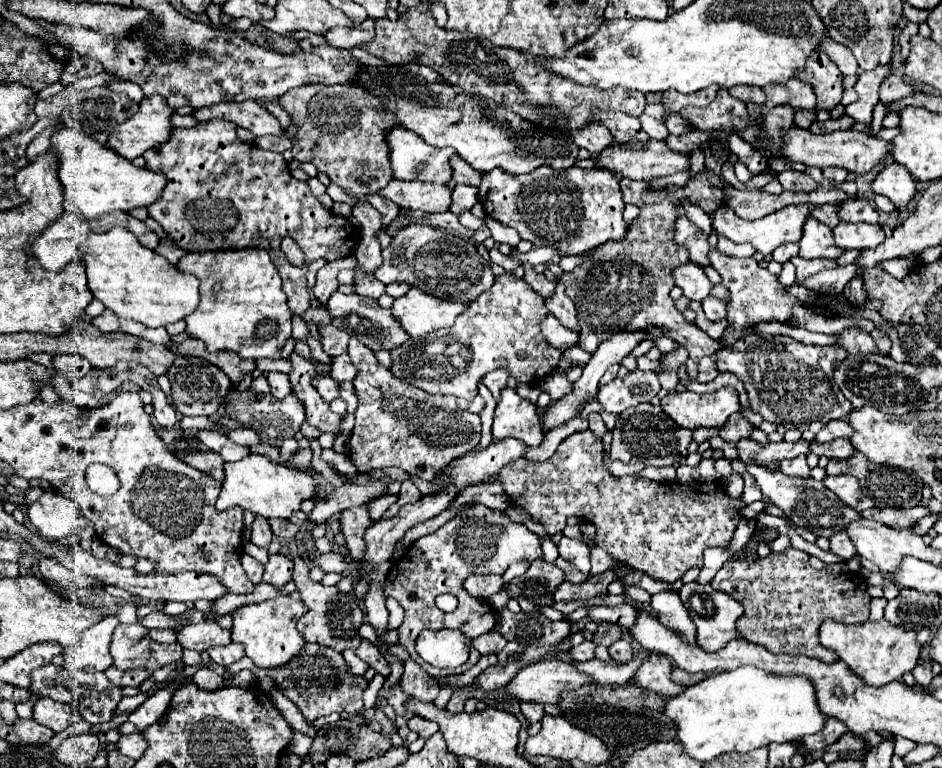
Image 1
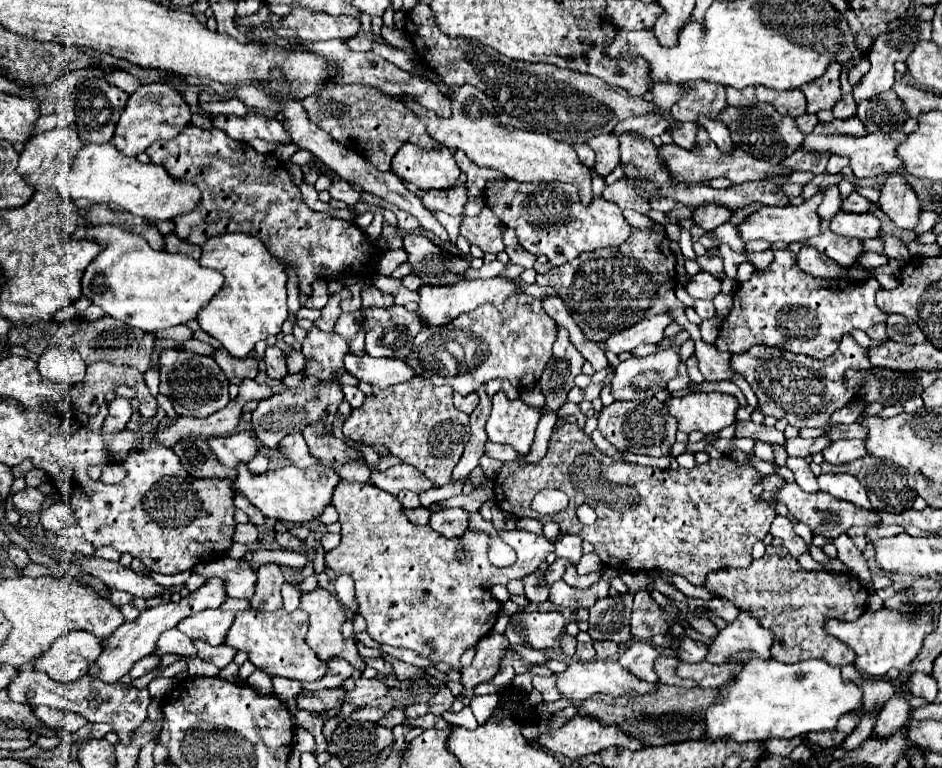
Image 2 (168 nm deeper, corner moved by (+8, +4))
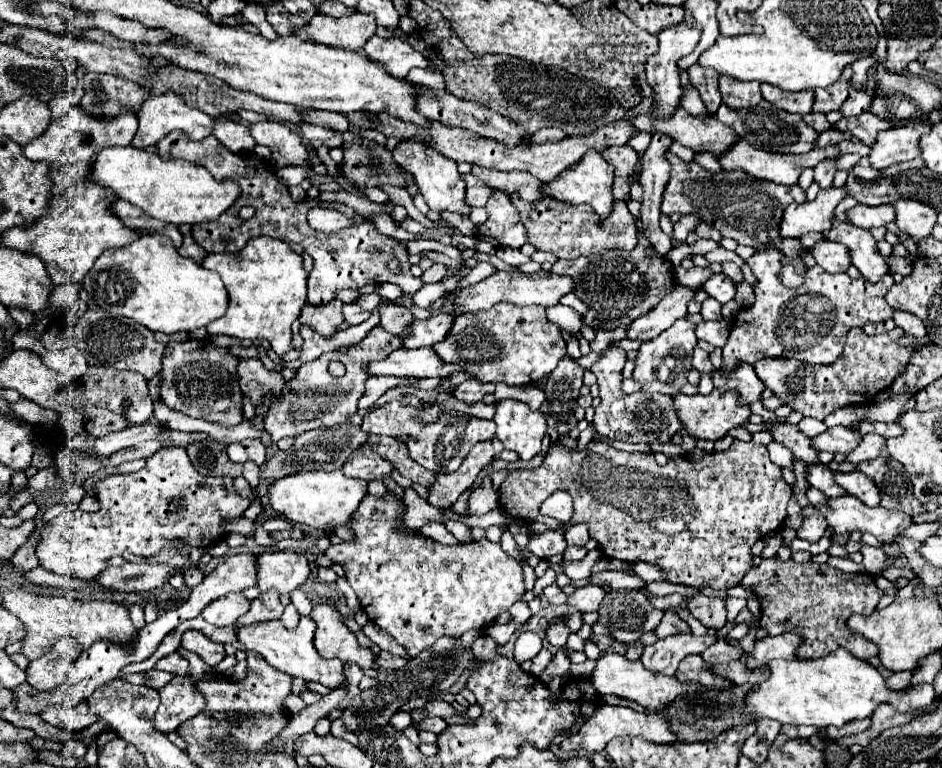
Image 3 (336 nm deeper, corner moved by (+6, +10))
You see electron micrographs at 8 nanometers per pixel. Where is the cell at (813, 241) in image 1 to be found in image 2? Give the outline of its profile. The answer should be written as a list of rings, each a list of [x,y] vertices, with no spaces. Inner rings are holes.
[[[826,220],[826,232],[822,230],[820,236],[808,240],[806,244],[816,246],[820,252],[824,252],[828,258],[838,262],[844,268],[850,268],[858,262],[858,258],[864,254],[864,242],[848,236],[836,236],[830,230],[830,222]]]

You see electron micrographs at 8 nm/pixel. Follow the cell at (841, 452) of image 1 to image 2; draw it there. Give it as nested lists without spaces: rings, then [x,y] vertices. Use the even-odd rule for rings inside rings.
[[[836,440],[822,454],[830,464],[846,464],[868,456],[864,448],[864,440]]]

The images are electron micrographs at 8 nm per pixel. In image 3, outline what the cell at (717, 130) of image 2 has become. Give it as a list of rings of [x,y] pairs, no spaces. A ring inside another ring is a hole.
[[[680,70],[680,82],[682,82],[682,88],[684,88],[684,98],[682,98],[682,106],[690,112],[690,114],[694,114],[698,120],[708,120],[710,116],[708,116],[708,110],[706,110],[706,106],[704,106],[704,102],[702,102],[702,98],[698,96],[698,92],[686,82],[686,70]]]

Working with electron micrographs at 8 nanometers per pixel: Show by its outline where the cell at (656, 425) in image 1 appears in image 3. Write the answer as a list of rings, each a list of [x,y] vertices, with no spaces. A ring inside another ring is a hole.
[[[610,348],[604,352],[604,356],[592,366],[592,372],[598,378],[600,386],[600,406],[594,414],[594,428],[598,434],[610,438],[610,440],[622,440],[622,442],[644,442],[644,444],[666,444],[672,440],[672,436],[680,430],[680,422],[674,410],[672,396],[666,394],[624,394],[620,390],[622,384],[622,368],[626,362],[626,352],[622,348]]]

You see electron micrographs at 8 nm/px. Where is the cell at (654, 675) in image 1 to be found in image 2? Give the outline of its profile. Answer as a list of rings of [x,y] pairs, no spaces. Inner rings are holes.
[[[662,656],[658,662],[656,662],[656,674],[660,678],[662,684],[668,684],[668,686],[684,686],[684,688],[692,688],[696,686],[694,680],[684,680],[680,676],[676,676],[676,664],[680,664],[678,658],[668,658],[668,656]]]

